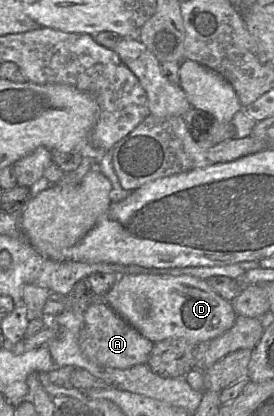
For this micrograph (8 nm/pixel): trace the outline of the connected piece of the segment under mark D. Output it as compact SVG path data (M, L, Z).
M120 274L104 302L153 343L179 338L198 344L230 329L237 317L231 303L215 293L205 279L189 275Z

